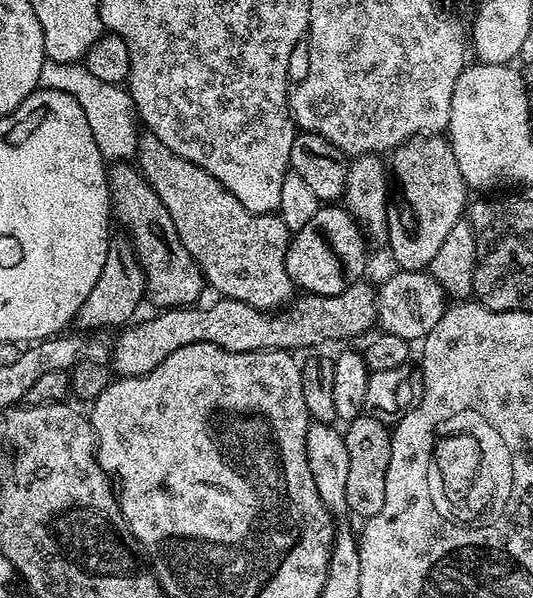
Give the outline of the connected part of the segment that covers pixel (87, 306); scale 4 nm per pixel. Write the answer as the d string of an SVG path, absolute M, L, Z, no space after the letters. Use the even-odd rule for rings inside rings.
M116 235L109 242L101 278L97 278L97 286L93 286L89 298L85 298L77 317L77 324L83 328L122 329L128 322L136 319L135 311L138 310L139 303L144 303L146 290L143 267L135 256L134 246L126 235Z

